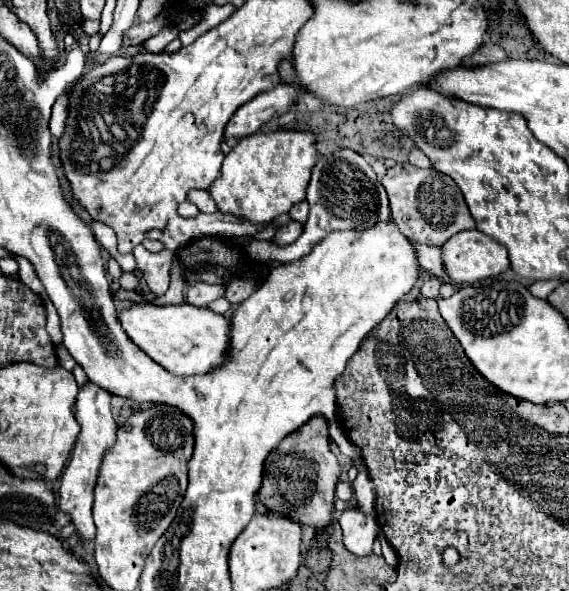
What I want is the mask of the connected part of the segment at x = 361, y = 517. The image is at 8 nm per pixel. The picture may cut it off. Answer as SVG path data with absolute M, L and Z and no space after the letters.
M345 510L339 516L343 528L343 544L355 556L369 556L371 544L379 534L379 524L375 514L363 514L359 510Z

